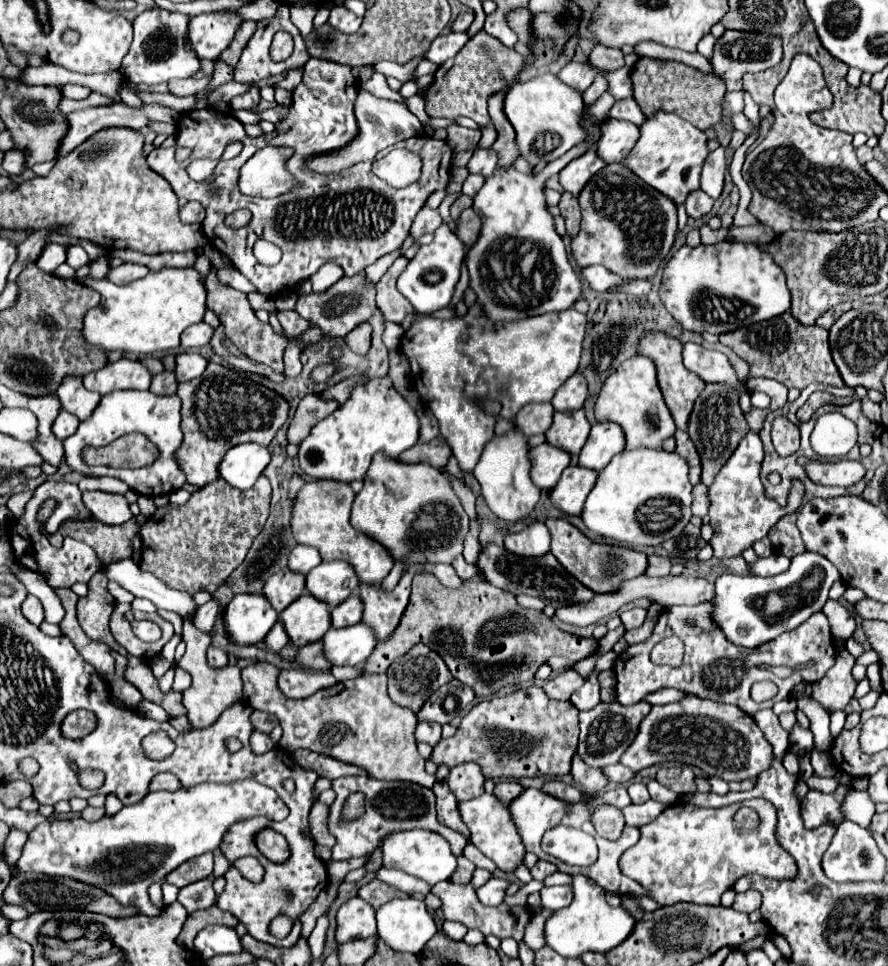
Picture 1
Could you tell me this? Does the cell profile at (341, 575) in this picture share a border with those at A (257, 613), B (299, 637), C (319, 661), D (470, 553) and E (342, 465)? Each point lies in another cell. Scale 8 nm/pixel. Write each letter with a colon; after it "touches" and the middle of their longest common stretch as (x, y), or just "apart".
A: apart
B: touches (319, 599)
C: apart
D: apart
E: apart

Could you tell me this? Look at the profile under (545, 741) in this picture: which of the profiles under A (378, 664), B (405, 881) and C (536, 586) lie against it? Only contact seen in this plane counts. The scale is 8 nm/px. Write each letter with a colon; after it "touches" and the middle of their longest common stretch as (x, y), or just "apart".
A: touches (490, 696)
B: apart
C: apart

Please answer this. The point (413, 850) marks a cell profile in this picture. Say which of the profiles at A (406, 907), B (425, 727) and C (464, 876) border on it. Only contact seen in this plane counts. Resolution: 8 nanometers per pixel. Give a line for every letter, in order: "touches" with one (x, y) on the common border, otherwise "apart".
A: apart
B: apart
C: touches (456, 867)

